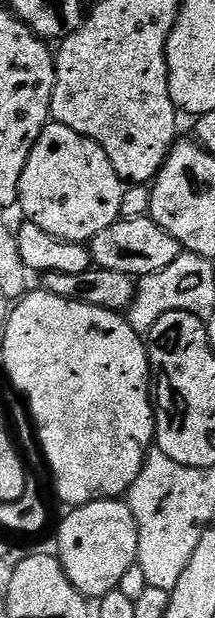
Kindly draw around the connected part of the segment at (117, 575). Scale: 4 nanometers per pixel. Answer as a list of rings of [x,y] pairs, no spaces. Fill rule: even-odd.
[[[105,498],[103,502],[73,507],[69,513],[58,530],[57,557],[68,580],[72,580],[74,587],[87,600],[101,600],[108,592],[118,589],[120,580],[124,580],[124,572],[128,572],[128,568],[135,566],[138,561],[138,525],[130,511],[130,503],[126,500]]]

